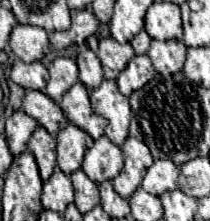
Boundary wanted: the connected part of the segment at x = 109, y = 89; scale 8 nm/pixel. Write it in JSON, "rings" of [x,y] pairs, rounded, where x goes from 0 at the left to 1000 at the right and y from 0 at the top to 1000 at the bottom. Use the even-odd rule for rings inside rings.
{"rings":[[[500,357],[462,403],[424,421],[433,484],[462,520],[510,538],[500,611],[548,647],[586,656],[614,602],[614,548],[624,548],[624,484],[614,448],[576,430],[557,376],[538,357]]]}

